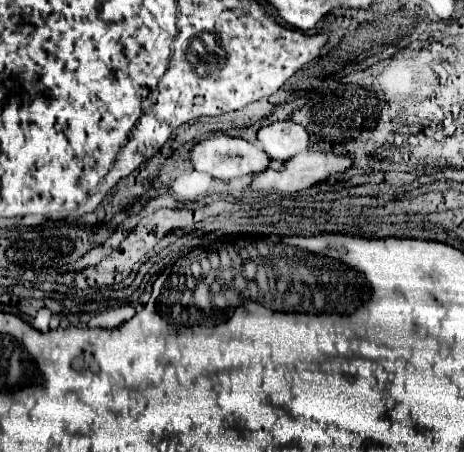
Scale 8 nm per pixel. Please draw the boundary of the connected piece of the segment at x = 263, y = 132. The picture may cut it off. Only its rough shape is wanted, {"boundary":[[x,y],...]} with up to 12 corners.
{"boundary":[[293,120],[257,134],[271,160],[287,162],[309,148],[309,134]]}

